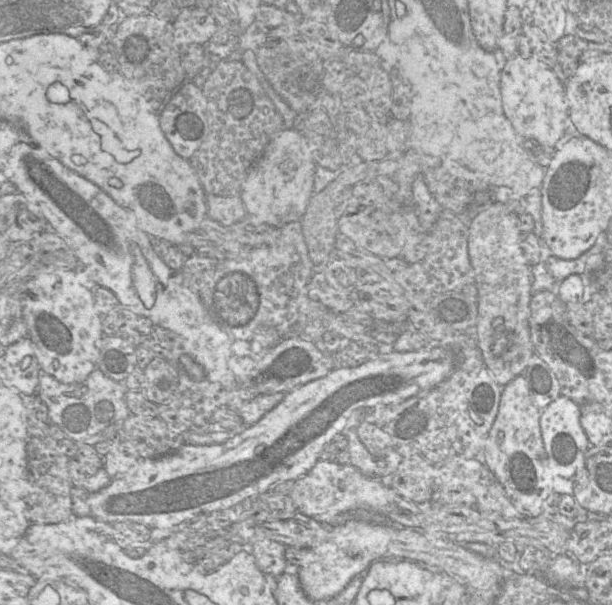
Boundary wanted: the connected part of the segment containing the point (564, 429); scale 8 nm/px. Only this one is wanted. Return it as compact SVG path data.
M562 394L547 405L540 415L540 430L550 468L554 473L568 479L574 477L580 457L590 445L587 435L581 426L580 416L580 405Z

